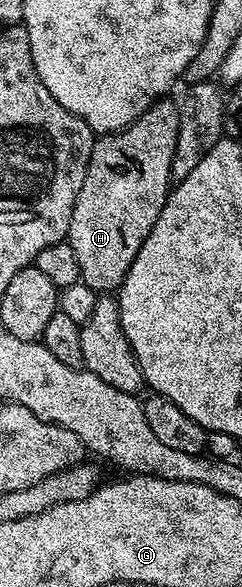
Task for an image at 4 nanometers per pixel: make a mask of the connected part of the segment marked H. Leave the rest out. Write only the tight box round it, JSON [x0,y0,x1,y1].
[66,97,179,293]

